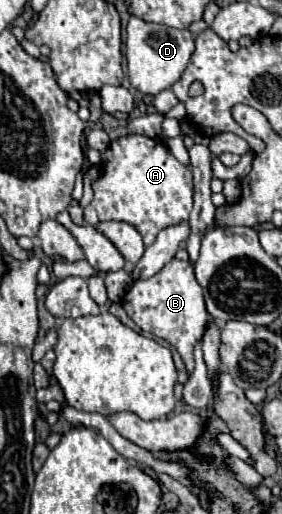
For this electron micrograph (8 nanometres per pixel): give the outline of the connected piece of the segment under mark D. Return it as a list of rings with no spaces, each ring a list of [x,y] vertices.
[[[136,16],[128,22],[126,34],[126,60],[128,60],[128,76],[130,84],[142,94],[158,94],[170,88],[182,76],[192,52],[194,52],[194,36],[190,30],[178,30],[164,24],[144,22]]]

